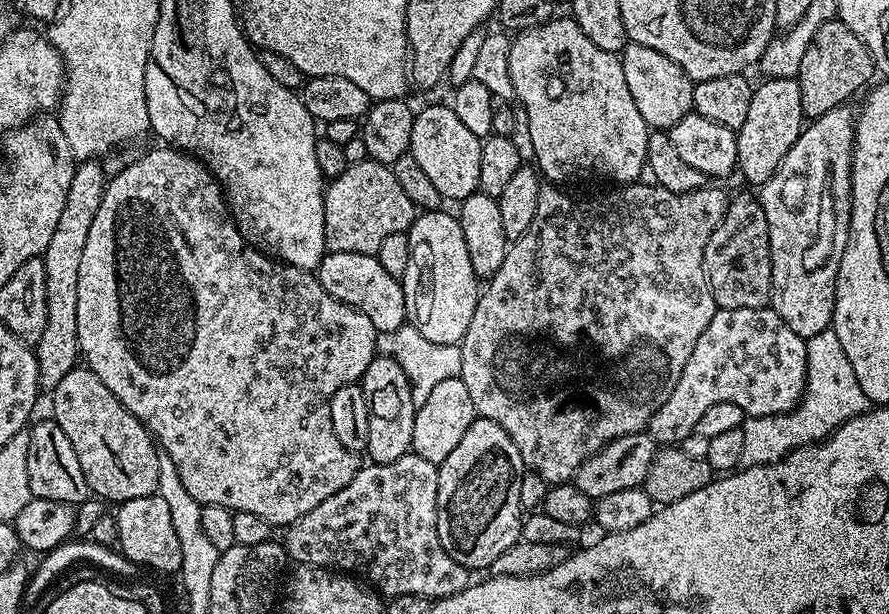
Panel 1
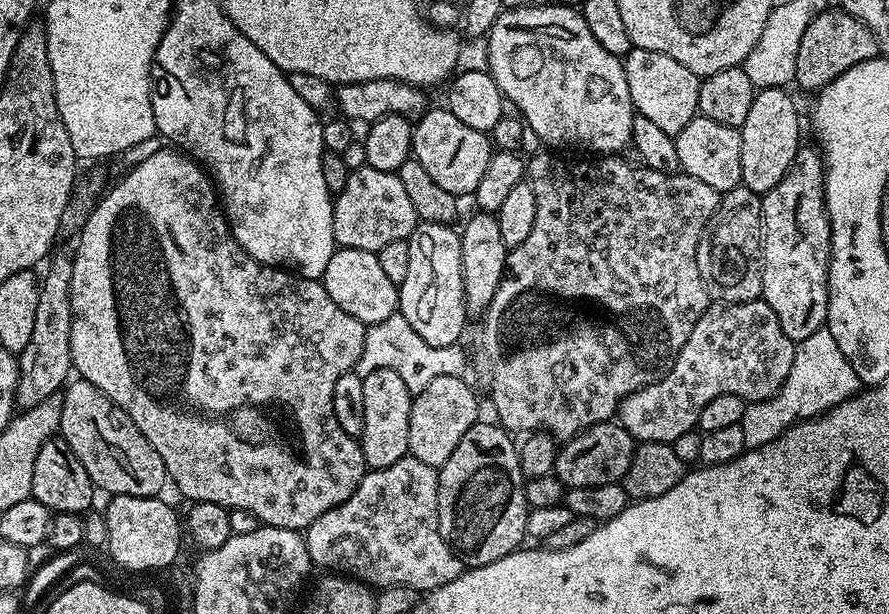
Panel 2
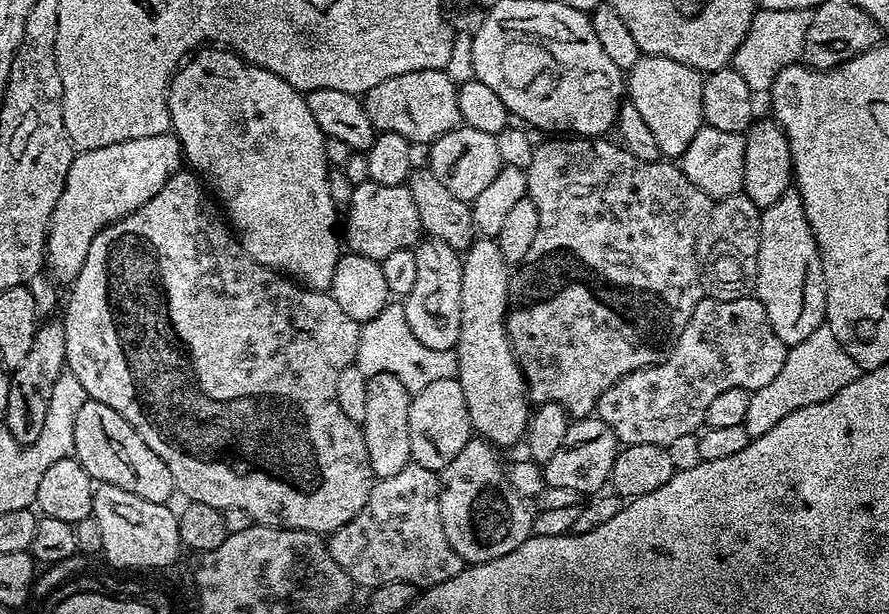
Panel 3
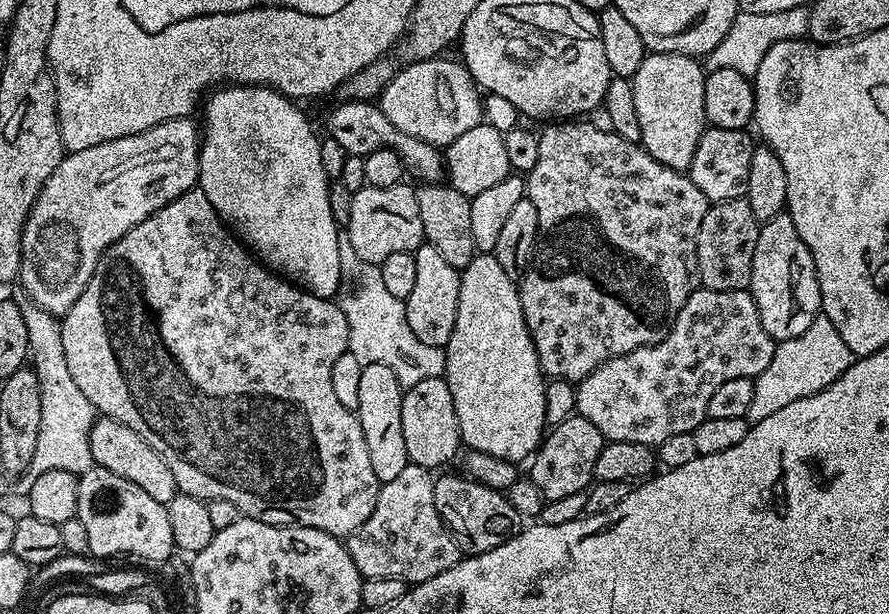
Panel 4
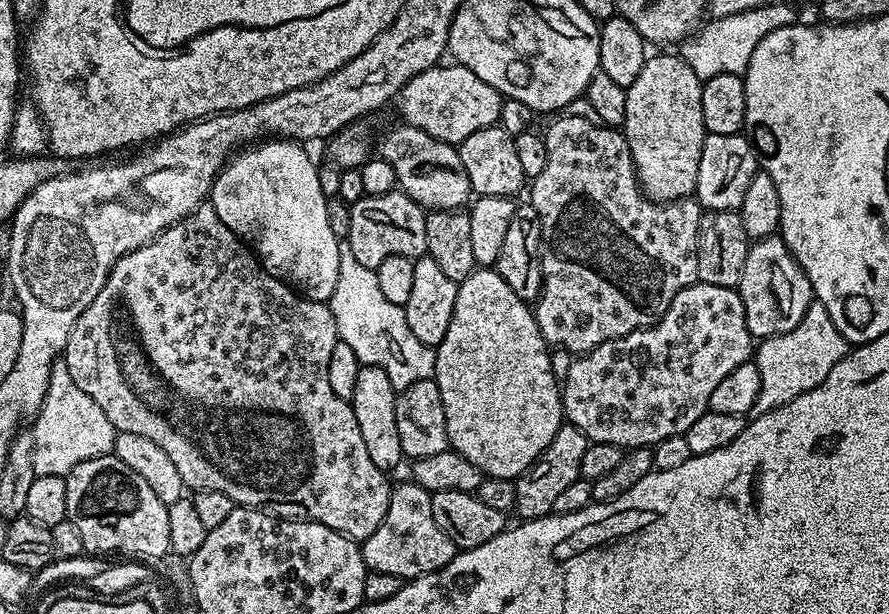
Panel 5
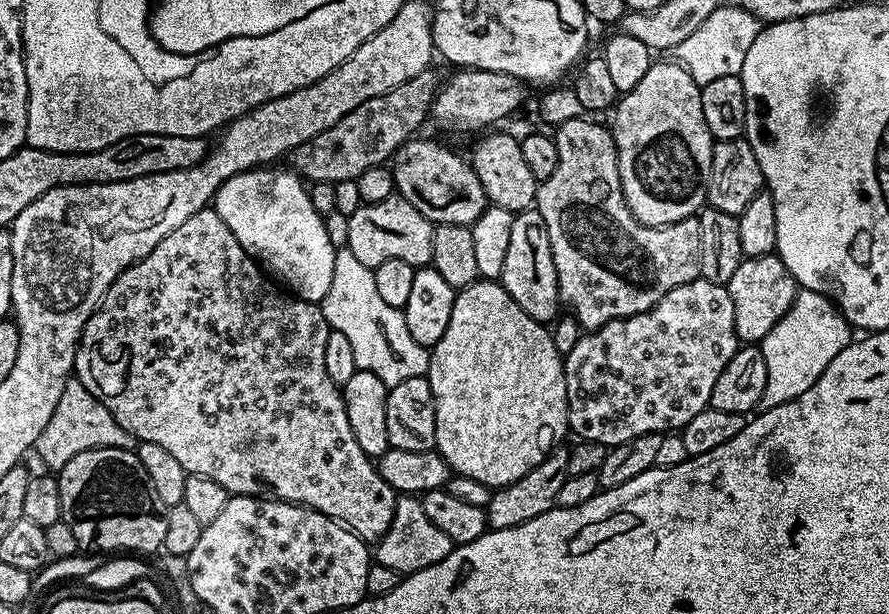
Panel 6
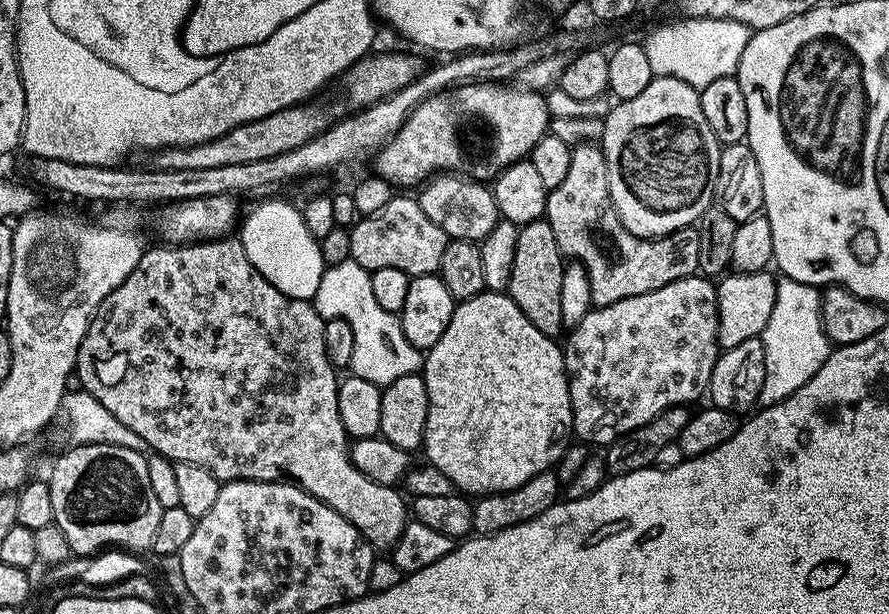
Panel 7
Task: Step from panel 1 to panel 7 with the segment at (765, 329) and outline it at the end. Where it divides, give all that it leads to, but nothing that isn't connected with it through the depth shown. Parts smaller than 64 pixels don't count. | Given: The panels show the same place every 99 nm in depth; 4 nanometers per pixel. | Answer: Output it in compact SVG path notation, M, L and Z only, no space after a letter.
M703 275L687 276L678 282L670 282L650 294L638 294L634 298L622 298L610 306L601 308L593 307L586 314L576 328L567 333L568 345L563 345L564 371L568 374L568 393L572 399L572 431L583 443L589 446L601 444L607 446L613 440L624 436L628 432L634 431L638 426L650 422L658 414L662 414L668 408L679 408L691 405L691 400L703 397L708 391L710 374L714 370L714 362L718 355L718 318L716 317L716 284L711 279Z

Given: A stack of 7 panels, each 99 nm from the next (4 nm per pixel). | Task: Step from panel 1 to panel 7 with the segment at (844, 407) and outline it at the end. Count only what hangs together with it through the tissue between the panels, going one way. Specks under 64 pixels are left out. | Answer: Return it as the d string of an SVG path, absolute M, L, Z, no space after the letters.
M777 279L774 310L764 333L759 336L766 350L766 378L762 378L762 390L756 399L760 408L783 404L790 394L802 390L802 386L822 370L826 358L834 351L834 345L822 326L821 295L817 285Z

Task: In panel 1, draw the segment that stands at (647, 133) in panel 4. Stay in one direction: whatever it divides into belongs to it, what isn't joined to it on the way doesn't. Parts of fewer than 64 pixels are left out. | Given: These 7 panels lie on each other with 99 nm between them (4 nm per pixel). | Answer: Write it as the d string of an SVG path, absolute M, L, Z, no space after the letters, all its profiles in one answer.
M629 43L619 53L622 74L626 74L626 86L630 86L630 98L638 106L638 114L648 123L649 129L667 130L692 111L693 81L666 54L650 50L650 46Z

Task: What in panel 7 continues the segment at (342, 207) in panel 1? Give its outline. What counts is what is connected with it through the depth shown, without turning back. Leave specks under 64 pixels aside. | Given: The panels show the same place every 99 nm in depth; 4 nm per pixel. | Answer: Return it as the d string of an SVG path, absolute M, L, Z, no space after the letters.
M393 195L386 206L373 216L361 216L350 229L350 259L358 262L369 273L374 270L386 270L386 266L394 266L394 270L402 270L408 276L431 276L439 273L442 262L442 250L446 250L450 237L435 222L430 222L426 214L422 214L419 199L408 196Z

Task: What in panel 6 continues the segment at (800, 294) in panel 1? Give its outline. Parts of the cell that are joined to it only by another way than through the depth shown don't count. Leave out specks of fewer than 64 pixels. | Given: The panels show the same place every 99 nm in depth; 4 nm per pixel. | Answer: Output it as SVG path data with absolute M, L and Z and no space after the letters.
M750 256L740 261L738 270L730 277L726 286L730 302L734 302L734 330L736 336L748 346L759 345L761 340L774 330L778 318L790 310L798 291L798 285L790 270L780 261L780 257Z

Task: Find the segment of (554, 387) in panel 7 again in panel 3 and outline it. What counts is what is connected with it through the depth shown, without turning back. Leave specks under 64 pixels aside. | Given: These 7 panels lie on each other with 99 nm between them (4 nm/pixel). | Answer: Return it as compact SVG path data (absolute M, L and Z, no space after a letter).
M477 238L463 253L462 322L458 330L456 376L466 398L472 431L493 446L518 445L525 439L530 417L530 401L519 368L508 341L508 282L510 266L502 258L495 239Z

